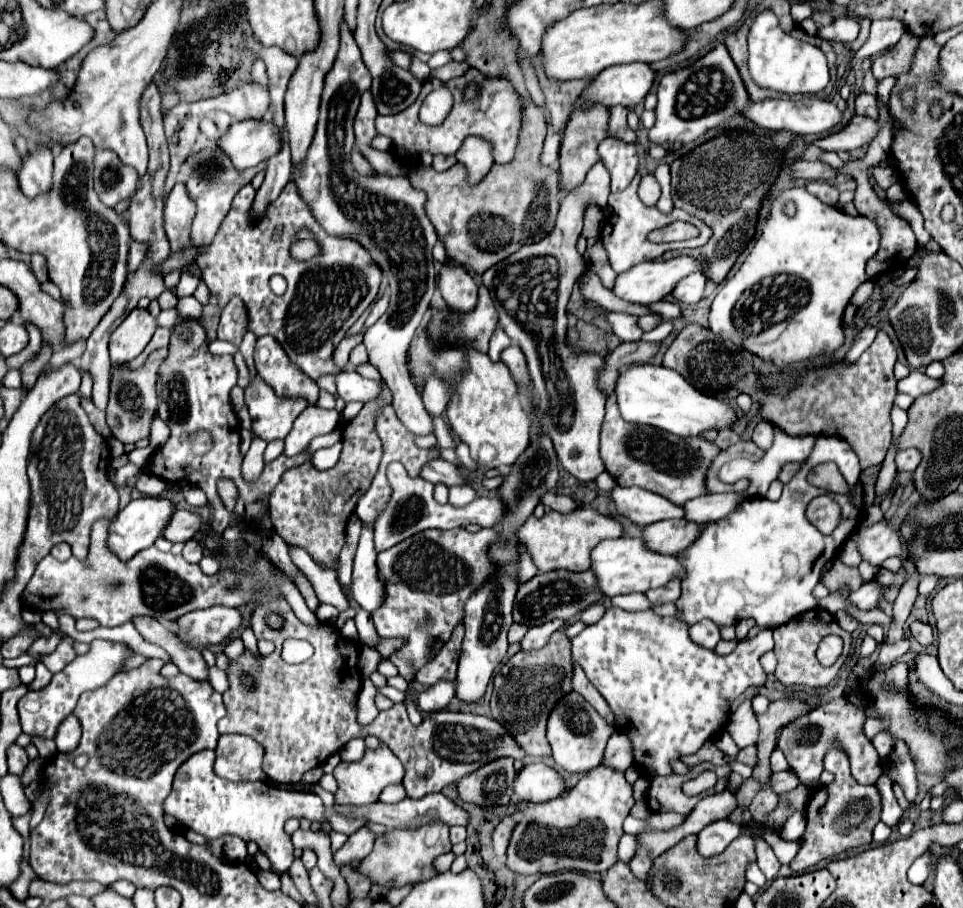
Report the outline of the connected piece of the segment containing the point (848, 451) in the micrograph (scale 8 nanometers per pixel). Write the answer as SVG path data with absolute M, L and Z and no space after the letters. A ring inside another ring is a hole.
M822 435L816 439L814 453L806 459L800 473L784 485L778 501L748 497L740 503L740 509L734 509L728 517L706 525L704 533L696 539L696 545L678 555L688 573L682 581L680 601L676 601L676 607L680 609L678 617L688 625L700 619L712 619L716 625L736 625L740 619L754 619L758 627L770 627L784 625L790 619L816 609L818 599L812 591L820 581L822 569L836 559L838 551L864 517L864 509L854 505L860 473L862 469L852 447L842 437ZM828 461L838 465L850 485L848 493L834 495L806 481L810 467ZM818 495L830 495L842 507L842 521L830 535L822 535L806 519L806 507Z

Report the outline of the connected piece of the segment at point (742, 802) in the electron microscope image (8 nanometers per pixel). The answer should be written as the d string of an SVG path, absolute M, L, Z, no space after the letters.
M746 779L746 781L742 783L742 787L736 791L738 807L748 807L750 801L752 801L752 797L756 795L756 791L758 791L758 783L752 781L752 779Z

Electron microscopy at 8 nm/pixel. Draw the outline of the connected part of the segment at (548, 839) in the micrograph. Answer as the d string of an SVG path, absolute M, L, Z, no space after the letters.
M592 769L578 781L576 787L572 787L572 791L564 793L560 801L548 801L532 807L518 801L514 805L520 819L512 831L506 851L506 867L510 871L522 875L558 871L604 873L618 861L616 845L624 833L622 821L634 805L634 799L632 785L624 779L624 773Z

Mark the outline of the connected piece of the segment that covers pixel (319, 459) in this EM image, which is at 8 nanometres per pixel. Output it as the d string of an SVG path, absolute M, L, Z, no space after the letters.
M336 443L334 447L328 447L328 449L320 449L320 451L314 453L311 463L314 467L318 467L318 469L328 469L328 467L332 467L338 461L340 451L342 451L340 443Z

